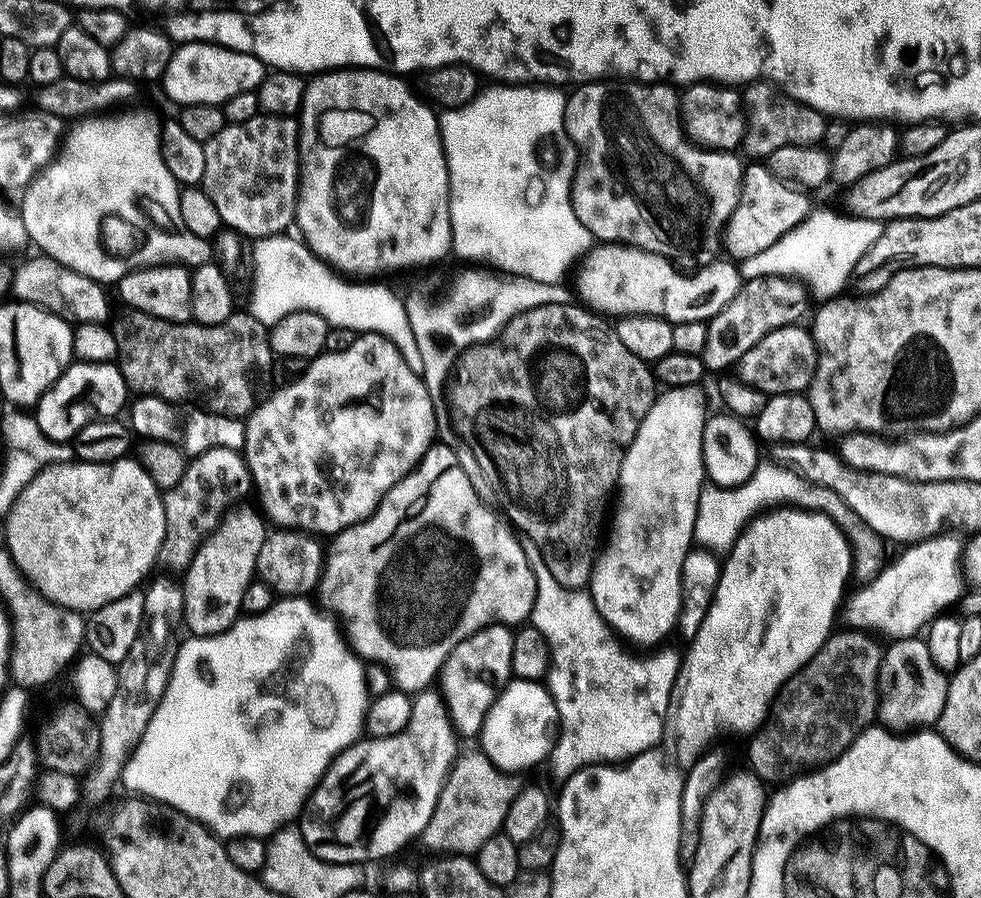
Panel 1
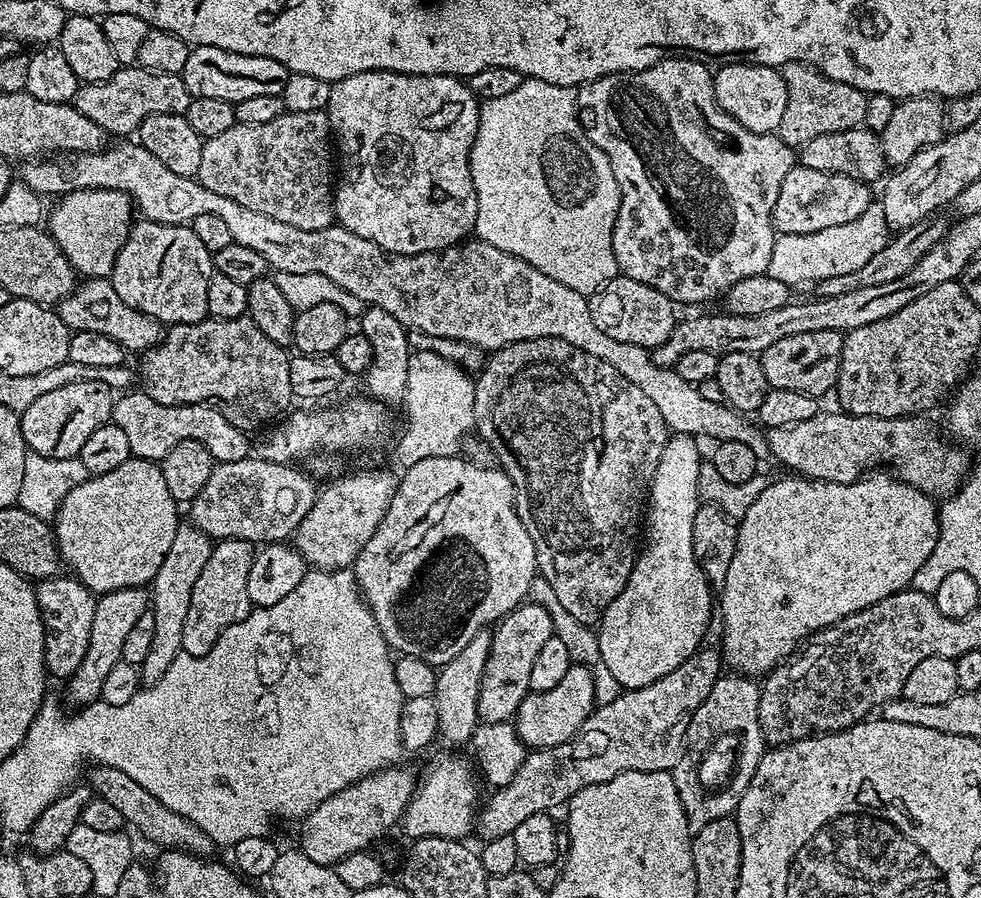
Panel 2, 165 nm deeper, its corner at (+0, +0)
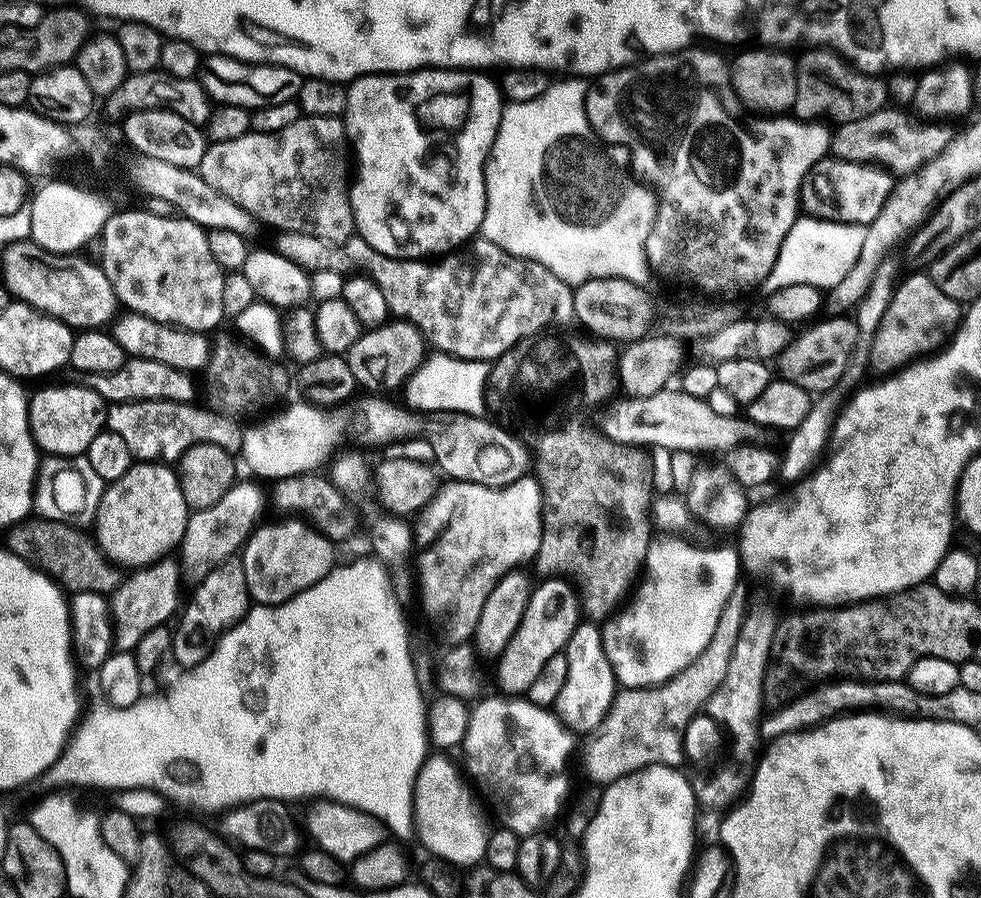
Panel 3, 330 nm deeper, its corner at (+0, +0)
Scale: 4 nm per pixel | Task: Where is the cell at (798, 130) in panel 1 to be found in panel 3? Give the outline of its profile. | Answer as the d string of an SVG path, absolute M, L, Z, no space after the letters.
M812 46L796 60L796 93L790 109L795 119L805 122L825 120L839 126L882 110L889 100L888 85L879 75L853 71L837 52Z

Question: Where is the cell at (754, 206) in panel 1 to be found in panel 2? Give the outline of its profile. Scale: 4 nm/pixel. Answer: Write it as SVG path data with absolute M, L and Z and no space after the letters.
M794 166L778 190L778 200L772 211L772 227L779 235L814 234L830 226L842 226L854 222L873 203L872 192L863 180L855 180L842 174L822 174L822 170L810 170Z

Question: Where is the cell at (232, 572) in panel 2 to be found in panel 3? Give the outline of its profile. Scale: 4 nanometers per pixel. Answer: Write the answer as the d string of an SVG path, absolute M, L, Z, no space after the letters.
M233 558L222 561L218 567L210 570L210 574L206 574L195 587L196 593L193 594L192 601L188 605L187 603L183 605L172 634L170 656L171 659L176 659L181 664L181 669L184 670L198 666L204 661L216 647L216 641L229 628L244 619L250 607L243 559Z

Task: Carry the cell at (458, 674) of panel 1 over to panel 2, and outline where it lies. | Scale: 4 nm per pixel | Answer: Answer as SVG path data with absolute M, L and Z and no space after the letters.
M531 602L519 604L495 625L486 668L482 670L478 690L476 714L483 723L503 724L515 717L518 706L529 693L528 683L534 657L546 642L546 638L552 635L554 629L548 611L542 605Z

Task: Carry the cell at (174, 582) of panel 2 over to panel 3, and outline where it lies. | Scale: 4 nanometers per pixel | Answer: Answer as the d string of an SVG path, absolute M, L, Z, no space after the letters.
M237 482L229 492L222 494L222 498L218 498L218 502L214 502L214 506L206 506L206 510L193 511L189 515L188 525L178 549L178 564L183 575L193 576L193 581L199 582L222 561L233 559L261 523L264 500L266 504L266 492L258 485Z

